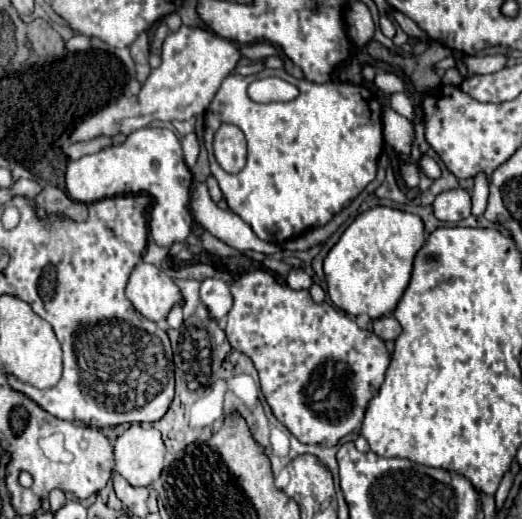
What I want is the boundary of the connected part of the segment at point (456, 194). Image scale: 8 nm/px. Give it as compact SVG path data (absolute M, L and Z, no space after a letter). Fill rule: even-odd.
M453 188L441 192L435 202L435 216L443 222L459 222L471 216L471 194L465 188Z

